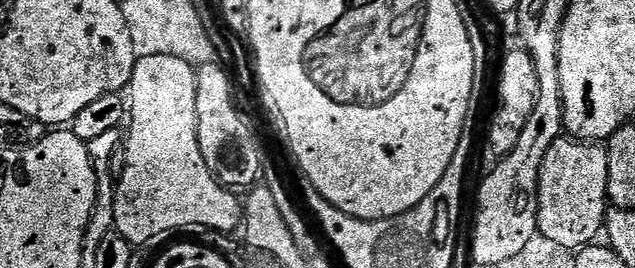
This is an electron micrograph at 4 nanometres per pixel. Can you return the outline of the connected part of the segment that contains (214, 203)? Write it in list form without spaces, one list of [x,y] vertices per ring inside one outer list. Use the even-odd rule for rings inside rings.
[[[146,56],[136,59],[136,67],[132,73],[130,91],[132,90],[132,102],[130,98],[130,121],[126,126],[126,172],[116,183],[116,199],[114,200],[114,227],[115,233],[122,235],[127,242],[139,244],[156,238],[159,234],[168,234],[171,230],[184,230],[187,226],[205,226],[208,230],[232,230],[241,225],[242,202],[235,198],[231,189],[225,188],[216,181],[216,177],[208,170],[206,160],[202,160],[202,148],[198,148],[198,92],[196,91],[196,70],[193,63],[182,60],[178,56]]]

